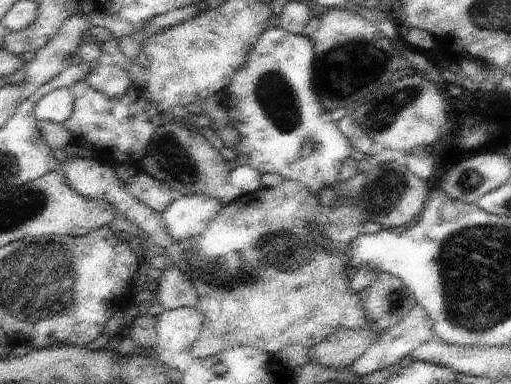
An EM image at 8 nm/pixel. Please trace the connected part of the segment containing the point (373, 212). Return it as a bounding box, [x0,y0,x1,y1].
[357,161,430,229]

